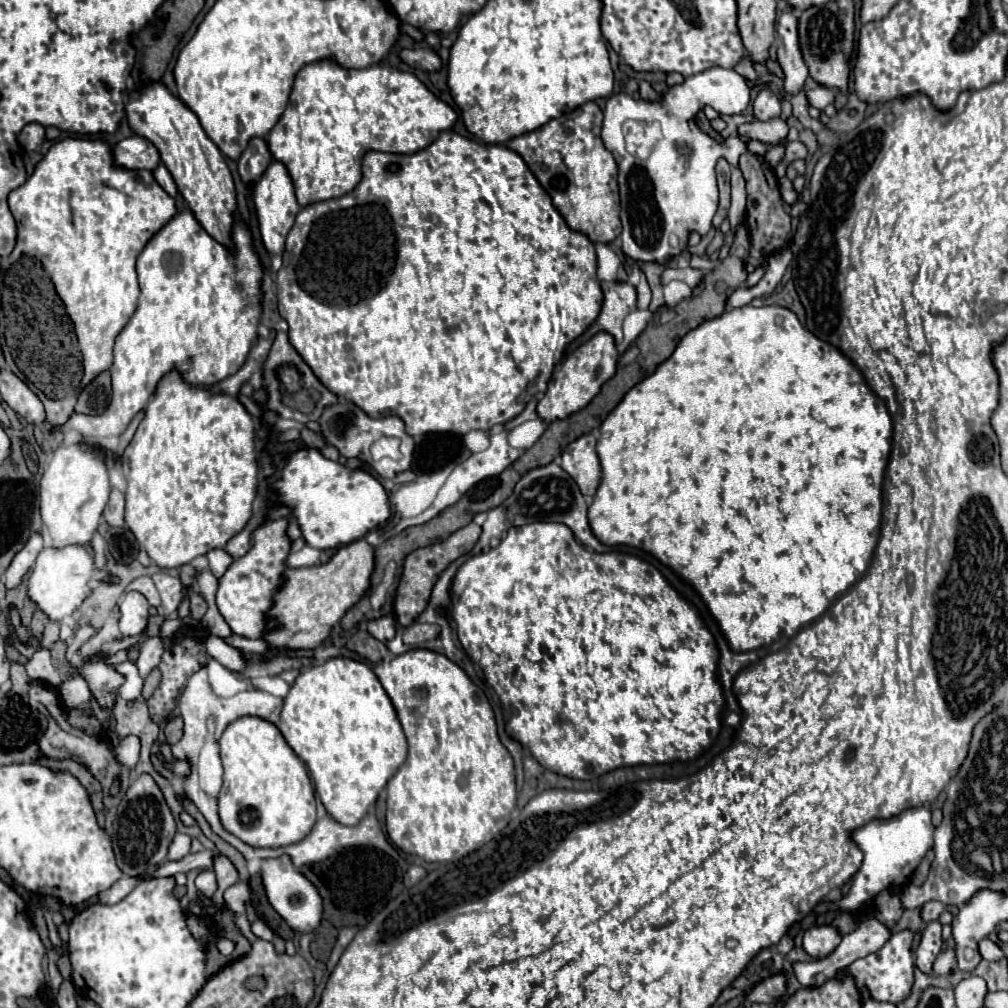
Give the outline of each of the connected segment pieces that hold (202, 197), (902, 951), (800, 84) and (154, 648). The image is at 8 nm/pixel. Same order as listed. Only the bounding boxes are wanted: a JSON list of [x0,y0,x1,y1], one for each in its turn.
[[127,83,237,251],[835,929,915,1005],[775,7,809,97],[137,637,163,678]]

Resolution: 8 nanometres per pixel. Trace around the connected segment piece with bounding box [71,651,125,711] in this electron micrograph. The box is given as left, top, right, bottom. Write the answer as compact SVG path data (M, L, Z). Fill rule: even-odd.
M99 651L89 655L87 659L83 659L83 663L73 671L71 677L83 677L97 701L99 707L113 711L115 701L119 697L119 687L123 685L125 677L118 673L115 665L107 663L109 655Z

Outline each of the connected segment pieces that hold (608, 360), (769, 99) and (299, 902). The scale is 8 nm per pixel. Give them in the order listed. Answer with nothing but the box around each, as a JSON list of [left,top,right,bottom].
[[537,333,617,425],[753,89,781,121],[263,857,321,933]]

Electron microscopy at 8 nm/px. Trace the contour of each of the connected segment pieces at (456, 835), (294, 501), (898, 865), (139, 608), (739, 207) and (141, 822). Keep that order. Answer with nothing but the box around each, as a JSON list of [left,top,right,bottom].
[[373,649,517,863],[273,447,391,549],[817,807,935,913],[119,593,149,635],[729,167,745,231],[113,773,177,875]]

